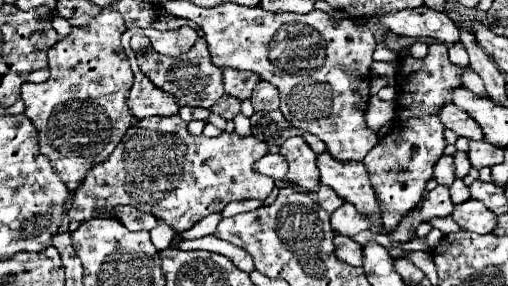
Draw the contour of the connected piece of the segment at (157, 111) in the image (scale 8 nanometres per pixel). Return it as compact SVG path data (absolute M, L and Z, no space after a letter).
M134 74L133 88L127 100L127 106L135 114L135 118L147 116L175 116L179 114L177 98L161 92L145 74Z

